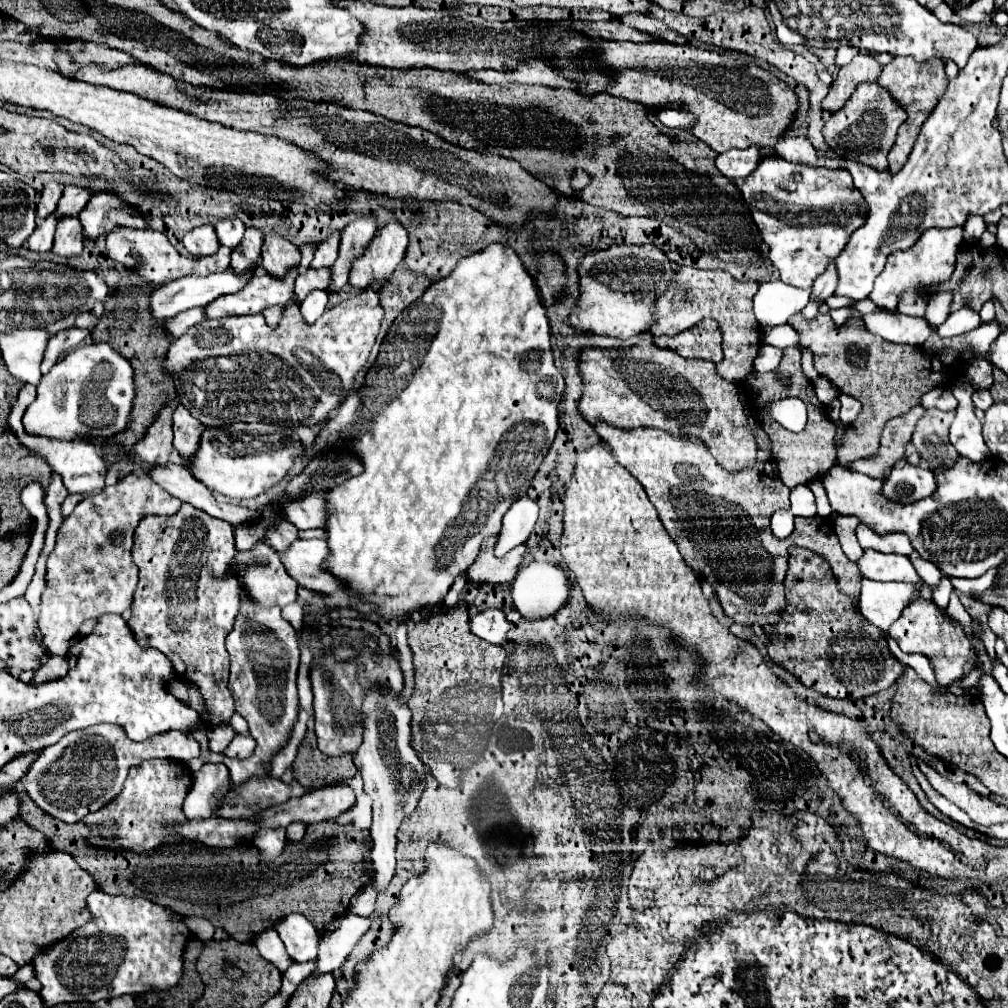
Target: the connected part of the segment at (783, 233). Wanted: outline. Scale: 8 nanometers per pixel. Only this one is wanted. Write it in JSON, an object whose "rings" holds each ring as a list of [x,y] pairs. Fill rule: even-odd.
{"rings":[[[770,155],[744,179],[740,191],[768,245],[768,257],[780,271],[780,281],[800,289],[812,287],[814,277],[826,271],[826,265],[850,241],[850,233],[866,221],[866,201],[852,187],[852,177],[846,169],[790,163],[784,157]]]}

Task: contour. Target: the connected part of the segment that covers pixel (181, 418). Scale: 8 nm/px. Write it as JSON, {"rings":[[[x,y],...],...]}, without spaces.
{"rings":[[[178,405],[178,409],[172,415],[174,421],[174,449],[180,455],[180,463],[186,467],[186,461],[198,453],[198,441],[202,437],[202,431],[206,429],[196,417],[190,415],[188,409]]]}

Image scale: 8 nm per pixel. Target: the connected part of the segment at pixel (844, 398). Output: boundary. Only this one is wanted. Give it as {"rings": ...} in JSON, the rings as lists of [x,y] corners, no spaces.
{"rings":[[[840,395],[840,403],[842,403],[842,409],[840,409],[840,419],[844,425],[850,425],[854,421],[854,417],[858,417],[860,413],[860,405],[858,405],[858,399],[854,397],[848,397],[848,395]]]}

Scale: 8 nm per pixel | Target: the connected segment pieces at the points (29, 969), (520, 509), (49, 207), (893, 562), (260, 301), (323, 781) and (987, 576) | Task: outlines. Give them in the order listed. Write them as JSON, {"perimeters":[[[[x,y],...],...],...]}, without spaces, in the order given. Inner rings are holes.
{"perimeters":[[[[33,964],[32,965],[25,965],[21,967],[13,976],[12,978],[17,983],[24,983],[24,984],[31,984],[32,982],[36,982],[39,984],[38,980],[35,978],[35,973],[33,974]],[[34,979],[34,981],[33,981]]],[[[524,495],[518,501],[514,501],[510,505],[510,509],[506,511],[506,515],[504,515],[500,539],[496,543],[494,553],[498,557],[502,557],[510,549],[514,549],[520,543],[528,541],[528,537],[530,537],[536,521],[538,521],[538,505],[536,505],[534,499],[530,499],[528,495]]],[[[54,181],[46,183],[46,187],[40,193],[40,201],[38,201],[38,215],[40,217],[46,217],[52,211],[56,211],[58,199],[62,197],[62,189],[64,189],[62,183],[54,183]]],[[[866,549],[864,555],[858,561],[860,573],[866,579],[874,579],[879,582],[900,581],[911,583],[924,582],[914,569],[908,557],[902,555],[888,555],[888,553],[878,553],[872,549]]],[[[298,267],[290,269],[286,277],[270,277],[270,273],[254,275],[246,289],[212,301],[206,307],[208,319],[228,317],[228,315],[262,315],[264,309],[272,305],[286,305],[296,299],[294,281],[298,277]]],[[[308,731],[312,735],[306,737],[306,741],[298,747],[296,759],[292,763],[296,781],[306,789],[312,791],[316,787],[332,785],[332,783],[346,783],[356,775],[356,765],[352,761],[350,753],[344,753],[340,757],[326,757],[316,743],[314,731]]],[[[999,567],[991,568],[984,575],[974,579],[950,577],[950,580],[953,587],[962,593],[982,592],[992,586],[998,569]]]]}

